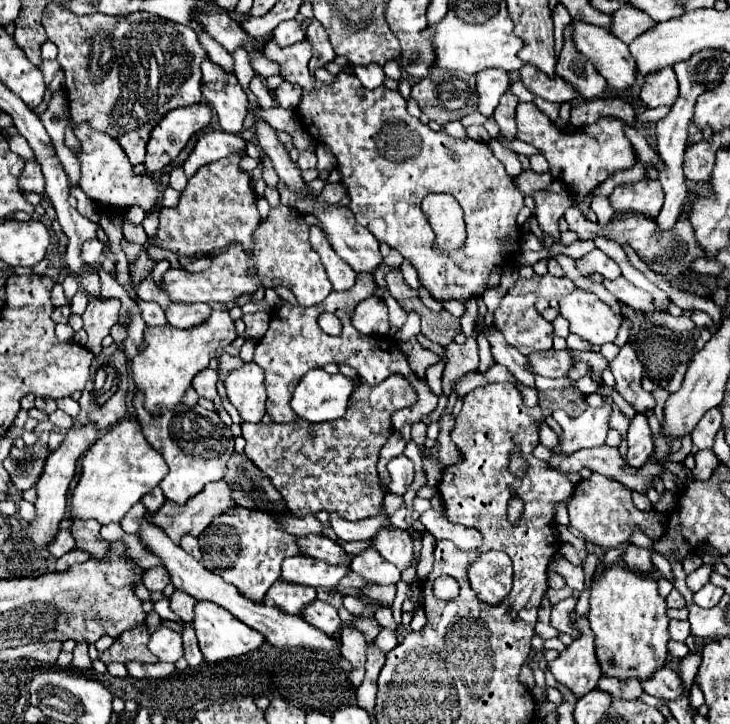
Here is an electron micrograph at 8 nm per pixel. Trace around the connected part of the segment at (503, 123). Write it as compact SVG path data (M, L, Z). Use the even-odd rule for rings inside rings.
M506 92L498 104L498 108L494 110L494 120L500 128L500 136L502 140L514 140L516 138L516 122L514 122L514 110L518 106L518 100Z

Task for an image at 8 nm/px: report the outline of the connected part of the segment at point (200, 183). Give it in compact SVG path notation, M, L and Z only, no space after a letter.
M232 154L200 168L198 174L188 180L178 206L160 208L158 234L152 242L174 252L178 258L192 256L196 252L212 254L232 240L238 240L244 250L250 250L254 246L254 230L260 224L260 216L256 210L256 194L252 190L250 174L240 168L242 158L244 154Z

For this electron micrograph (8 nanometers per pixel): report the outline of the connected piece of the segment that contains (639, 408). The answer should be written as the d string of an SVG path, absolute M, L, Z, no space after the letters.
M628 342L626 346L620 348L618 356L610 362L610 370L616 378L616 390L624 396L626 402L630 402L634 406L636 412L644 412L644 410L656 406L652 394L646 392L640 384L644 368L638 360L638 354L636 354L636 348L632 342Z

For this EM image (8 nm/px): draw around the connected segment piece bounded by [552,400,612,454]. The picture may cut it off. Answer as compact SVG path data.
M604 400L600 408L586 408L578 418L570 418L564 410L554 410L556 422L562 426L562 454L576 452L578 448L592 448L602 446L606 434L610 430L610 414L612 404Z

